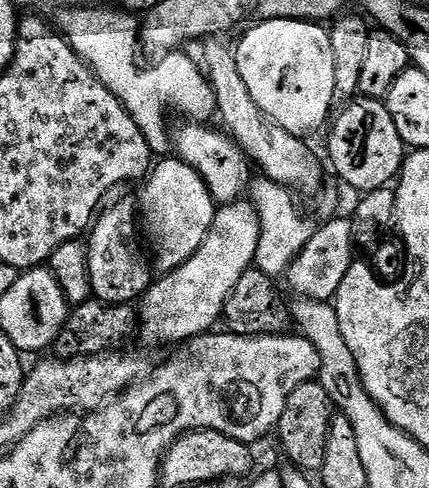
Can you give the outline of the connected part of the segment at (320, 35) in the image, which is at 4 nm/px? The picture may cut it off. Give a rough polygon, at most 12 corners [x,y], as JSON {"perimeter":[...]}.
{"perimeter":[[266,20],[235,45],[238,74],[282,130],[334,109],[334,50],[311,20]]}

